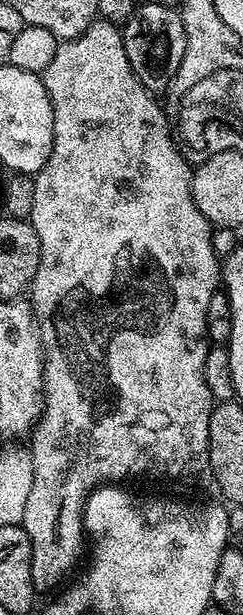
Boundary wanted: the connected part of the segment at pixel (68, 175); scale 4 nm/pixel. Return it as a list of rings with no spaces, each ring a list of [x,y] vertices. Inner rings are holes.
[[[94,19],[83,34],[58,43],[55,58],[51,58],[51,66],[47,66],[43,79],[53,107],[53,145],[47,162],[35,176],[35,206],[31,206],[28,221],[33,225],[35,234],[39,234],[41,247],[39,270],[35,270],[31,285],[31,305],[44,352],[44,408],[31,433],[33,445],[27,448],[29,457],[33,459],[33,481],[20,523],[31,542],[31,578],[38,593],[55,587],[76,566],[81,556],[81,540],[83,544],[85,499],[96,488],[125,482],[121,480],[128,476],[197,480],[209,472],[209,423],[215,401],[211,390],[207,390],[207,382],[203,382],[203,362],[211,347],[207,330],[207,302],[211,302],[218,292],[223,276],[222,265],[213,249],[213,228],[199,206],[195,206],[193,168],[177,149],[162,101],[147,91],[143,82],[139,82],[135,70],[131,70],[122,29],[108,20]]]

